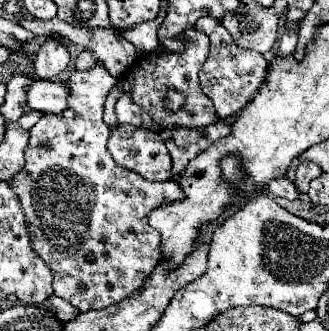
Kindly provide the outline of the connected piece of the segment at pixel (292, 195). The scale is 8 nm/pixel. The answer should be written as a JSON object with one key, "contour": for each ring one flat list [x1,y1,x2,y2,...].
{"contour":[[287,178,271,180,271,182,267,184,267,190,269,190,269,194,279,196,279,198,287,198,287,200,297,200,297,198,299,198,299,192,297,192,295,184,289,182]]}

